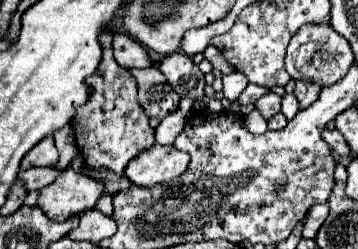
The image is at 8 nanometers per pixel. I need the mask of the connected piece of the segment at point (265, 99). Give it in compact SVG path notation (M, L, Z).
M266 93L256 101L256 109L262 113L264 119L272 119L272 115L276 115L280 111L280 101L282 101L280 95Z

